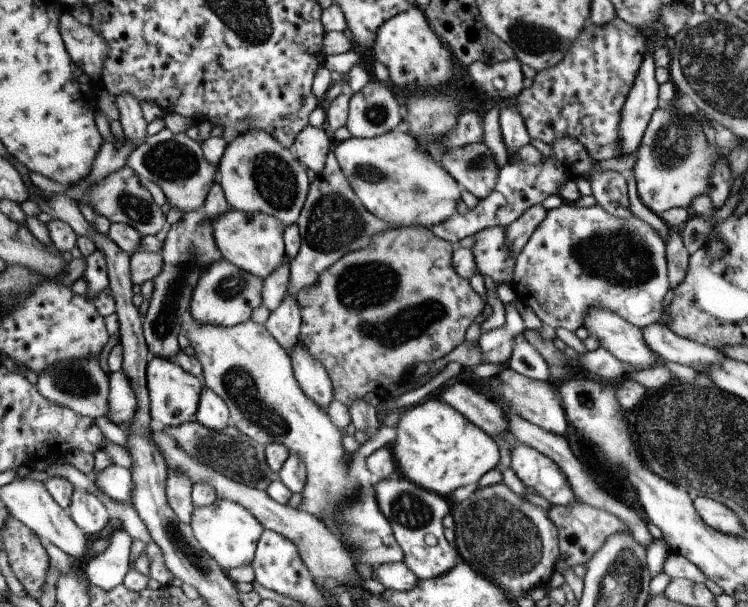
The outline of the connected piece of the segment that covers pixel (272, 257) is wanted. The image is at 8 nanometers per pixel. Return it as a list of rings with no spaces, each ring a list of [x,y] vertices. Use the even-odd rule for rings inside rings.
[[[232,208],[227,214],[213,218],[211,226],[213,226],[215,242],[224,258],[238,265],[245,272],[251,272],[265,281],[283,265],[283,260],[286,259],[284,239],[286,226],[275,216],[265,212],[247,214]]]

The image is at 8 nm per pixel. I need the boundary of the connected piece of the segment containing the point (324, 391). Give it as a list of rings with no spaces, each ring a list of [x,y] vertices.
[[[303,344],[295,346],[295,350],[290,355],[303,392],[307,393],[307,396],[310,396],[319,406],[328,409],[329,404],[335,400],[335,392],[327,368],[319,360],[315,360]]]

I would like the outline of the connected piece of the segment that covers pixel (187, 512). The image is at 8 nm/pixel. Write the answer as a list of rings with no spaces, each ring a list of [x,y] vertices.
[[[169,468],[169,478],[167,478],[167,496],[171,508],[175,510],[181,522],[190,524],[195,512],[195,505],[192,499],[193,482],[191,478],[181,472]]]

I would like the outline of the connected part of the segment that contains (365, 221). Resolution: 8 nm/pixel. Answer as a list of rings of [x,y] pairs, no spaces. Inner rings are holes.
[[[332,149],[325,168],[317,174],[310,186],[310,194],[298,220],[301,233],[301,250],[291,263],[289,296],[297,296],[303,288],[314,286],[322,272],[355,250],[369,246],[371,238],[390,228],[387,222],[377,218],[365,208],[355,194],[351,182],[343,174],[339,160]]]

